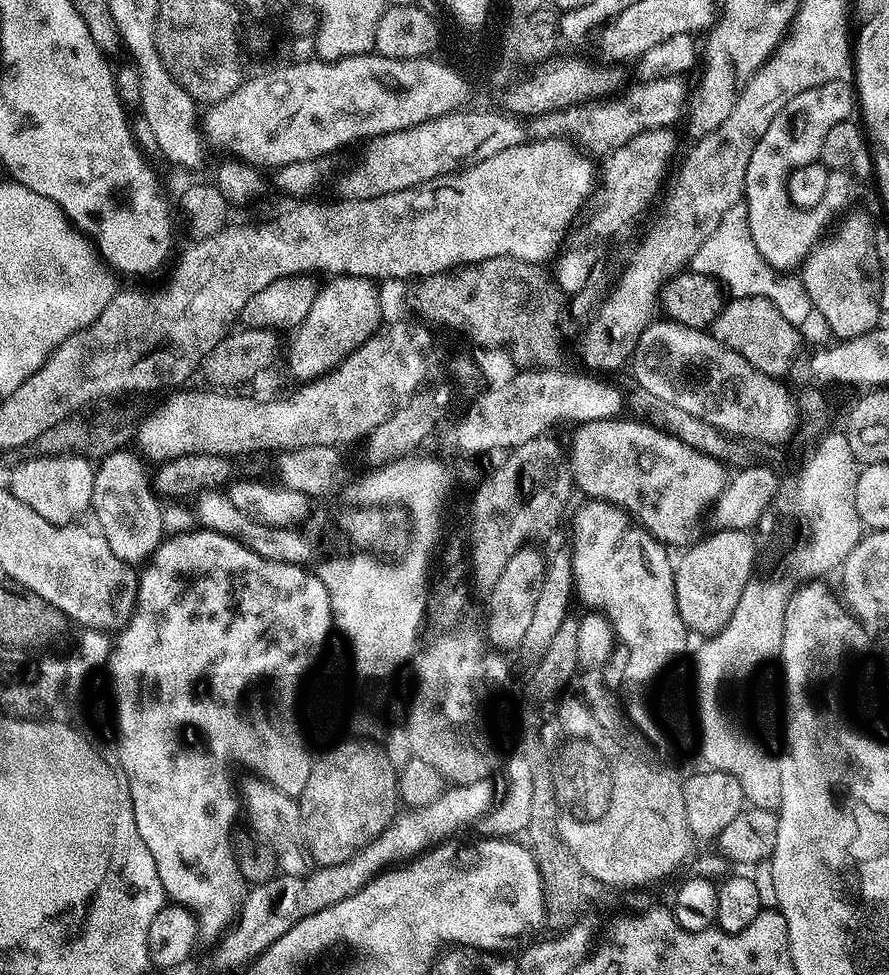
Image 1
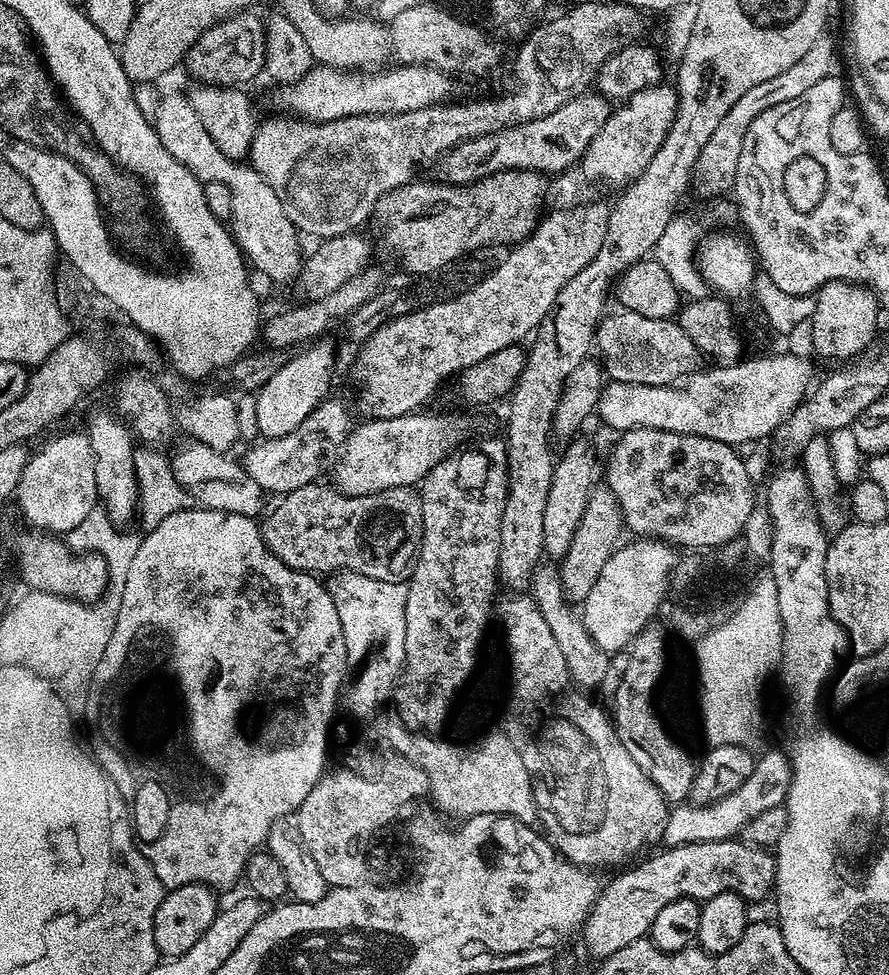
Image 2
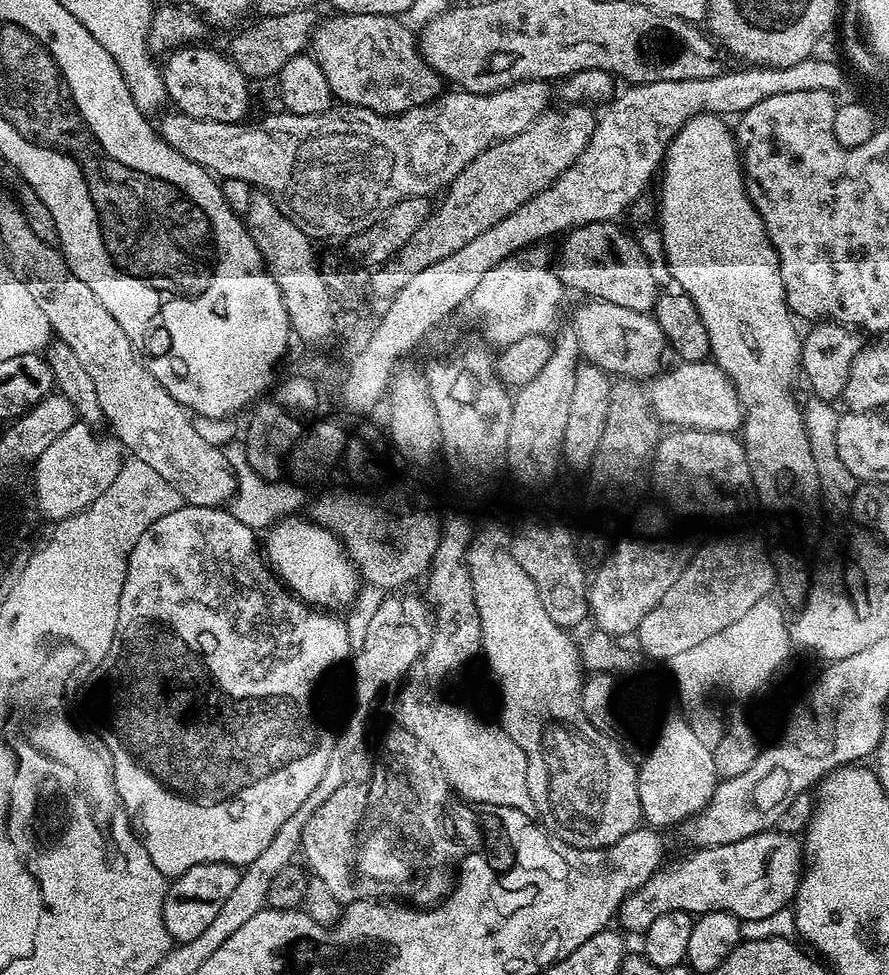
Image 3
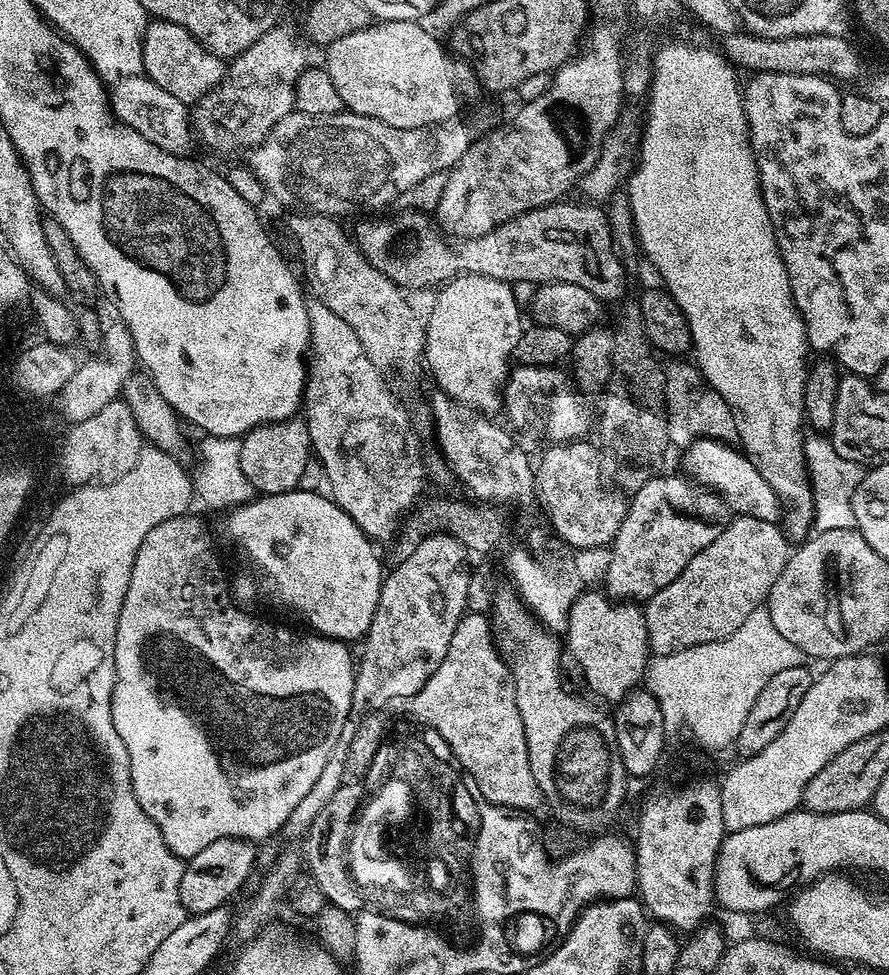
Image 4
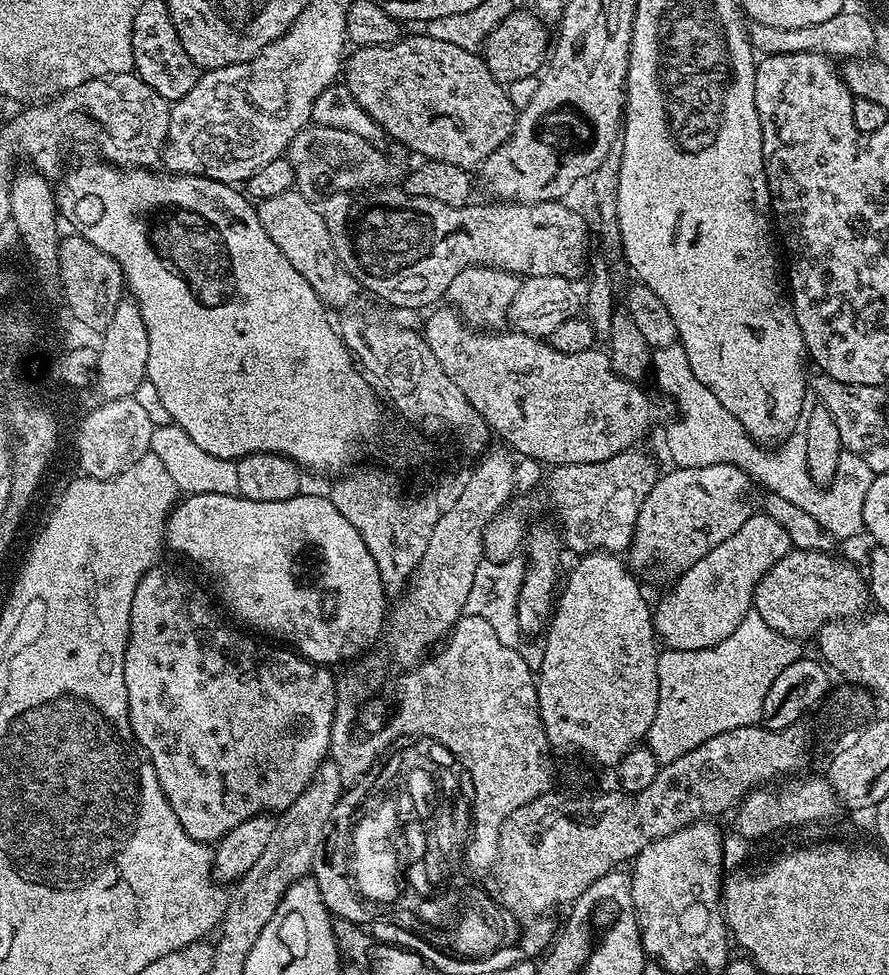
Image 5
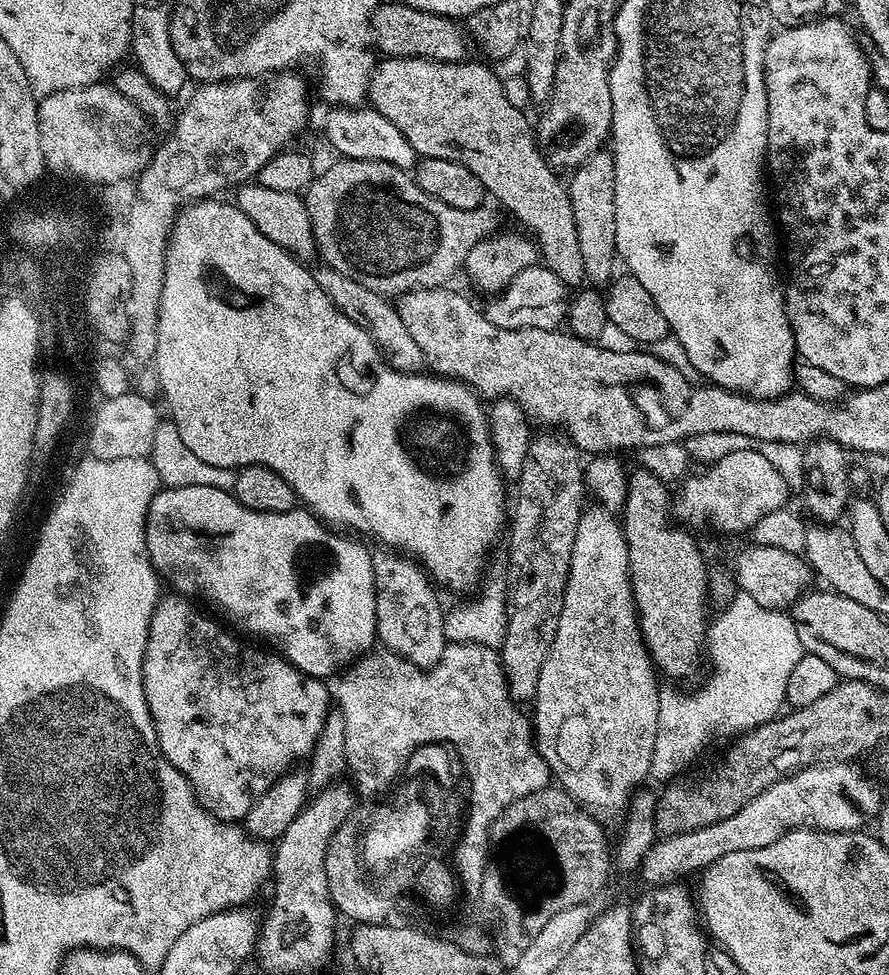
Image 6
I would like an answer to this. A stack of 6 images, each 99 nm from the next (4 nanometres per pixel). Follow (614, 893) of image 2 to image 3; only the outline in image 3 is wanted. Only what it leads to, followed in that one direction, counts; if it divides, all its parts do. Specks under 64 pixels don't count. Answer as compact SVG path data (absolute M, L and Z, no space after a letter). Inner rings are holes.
M779 830L759 832L750 838L742 838L742 842L697 848L689 853L685 860L680 860L669 868L661 867L641 888L634 890L624 899L618 913L618 924L621 924L619 927L625 933L642 934L650 926L650 922L654 922L654 918L660 917L661 914L670 914L674 910L693 914L729 912L741 922L747 920L767 922L772 915L783 913L795 901L796 892L800 889L802 844L795 835L787 832Z

